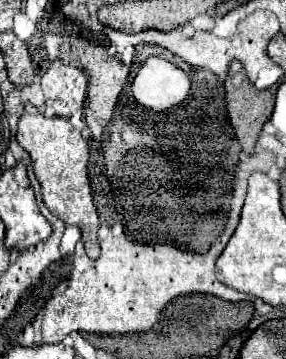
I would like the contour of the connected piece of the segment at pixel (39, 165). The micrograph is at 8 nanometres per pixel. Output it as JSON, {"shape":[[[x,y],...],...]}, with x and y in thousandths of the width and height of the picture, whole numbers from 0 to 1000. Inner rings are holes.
{"shape":[[[84,292],[84,315],[63,337],[63,370],[56,387],[63,398],[105,426],[112,465],[126,482],[126,499],[147,521],[147,554],[161,577],[182,588],[182,599],[210,604],[238,627],[273,627],[287,638],[287,671],[301,688],[308,716],[336,721],[350,694],[343,694],[343,638],[350,638],[350,604],[336,593],[329,571],[329,504],[308,476],[315,515],[301,515],[301,454],[308,454],[308,393],[301,393],[294,359],[252,354],[245,337],[217,337],[210,326],[161,326],[140,315],[119,292]],[[231,515],[224,538],[203,521]]]}

